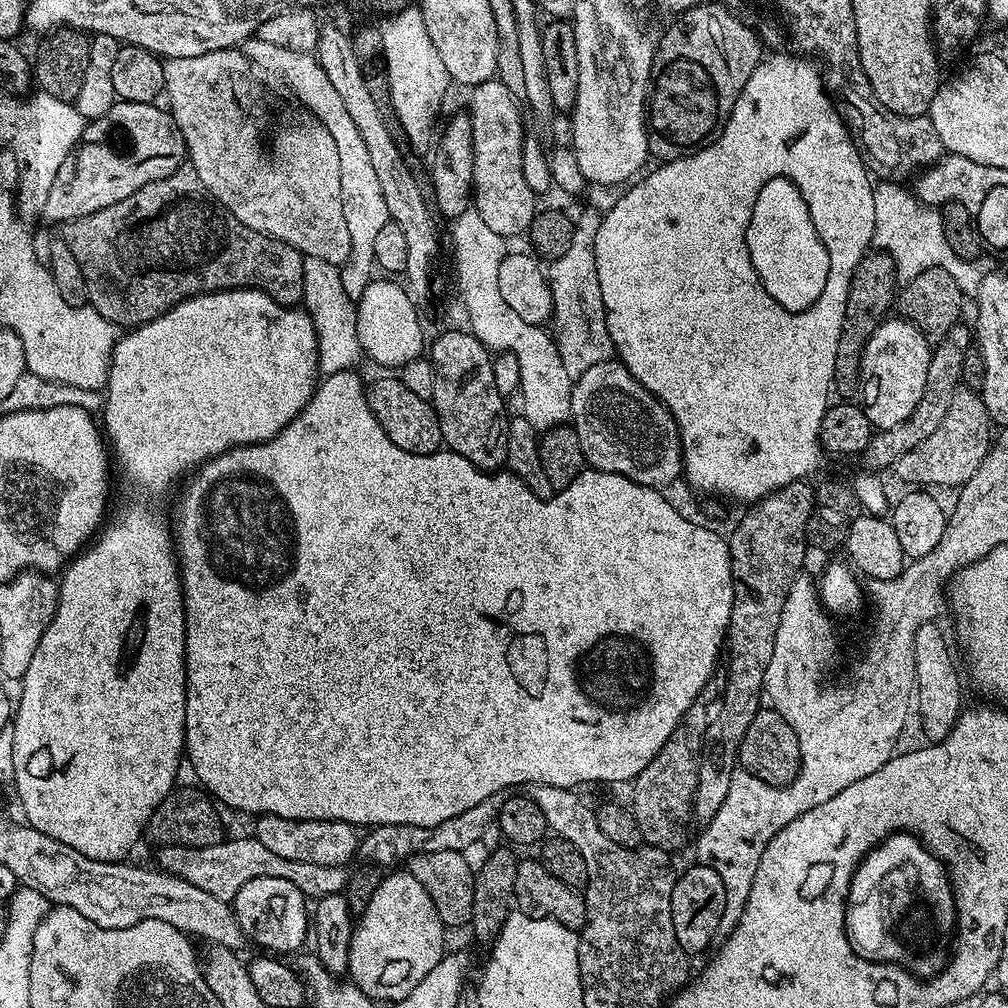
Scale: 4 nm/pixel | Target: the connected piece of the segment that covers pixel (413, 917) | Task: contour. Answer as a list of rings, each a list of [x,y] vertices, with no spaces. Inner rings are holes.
[[[400,870],[393,876],[385,875],[352,929],[347,975],[351,983],[377,1002],[395,1002],[406,998],[406,994],[410,994],[410,990],[414,990],[414,986],[418,986],[418,982],[422,982],[422,978],[426,978],[426,974],[430,974],[430,970],[434,970],[434,966],[438,966],[438,962],[446,954],[444,935],[444,923],[438,918],[438,910],[434,910],[434,902],[430,902],[430,894],[422,890],[422,882],[418,882],[418,878],[414,878],[406,870]]]

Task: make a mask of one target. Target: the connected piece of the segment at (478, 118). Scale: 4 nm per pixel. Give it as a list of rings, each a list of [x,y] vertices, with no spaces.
[[[498,78],[475,85],[471,92],[472,108],[470,108],[470,115],[474,142],[474,174],[472,175],[474,206],[478,210],[478,214],[482,214],[486,226],[490,226],[490,230],[494,230],[494,234],[505,238],[523,237],[538,211],[538,205],[536,205],[538,196],[532,192],[530,186],[526,184],[526,179],[523,178],[522,156],[526,125],[524,125],[524,116],[520,113],[521,101]]]

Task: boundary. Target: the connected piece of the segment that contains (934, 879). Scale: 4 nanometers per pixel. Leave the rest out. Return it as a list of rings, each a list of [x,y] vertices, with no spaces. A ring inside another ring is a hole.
[[[894,832],[880,841],[857,866],[844,909],[845,932],[848,936],[854,936],[858,942],[853,947],[855,951],[860,946],[872,948],[874,938],[876,944],[882,946],[882,934],[866,934],[870,930],[868,912],[872,912],[872,918],[878,918],[878,924],[884,924],[888,916],[888,892],[892,898],[890,904],[894,900],[904,900],[904,904],[896,904],[896,908],[908,908],[908,916],[916,916],[915,975],[921,978],[937,976],[950,959],[950,945],[954,940],[956,926],[956,901],[948,869],[929,848],[924,847],[921,840],[907,832]]]

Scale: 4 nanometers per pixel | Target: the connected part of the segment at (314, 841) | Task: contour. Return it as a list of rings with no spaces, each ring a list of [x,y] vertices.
[[[256,816],[254,838],[278,854],[281,858],[291,858],[294,862],[314,862],[314,866],[345,867],[348,859],[358,852],[357,829],[344,820],[291,820],[281,816]]]

